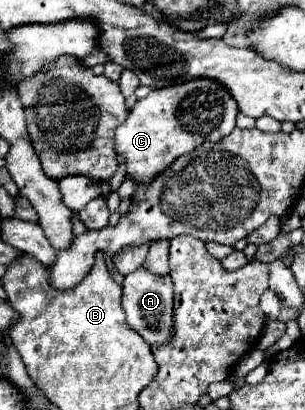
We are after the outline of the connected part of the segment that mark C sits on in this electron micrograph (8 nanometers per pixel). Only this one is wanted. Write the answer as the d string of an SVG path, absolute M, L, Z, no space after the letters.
M193 79L193 81L181 83L181 85L151 89L147 97L139 99L135 103L135 107L131 109L125 123L121 123L117 127L115 153L123 157L125 171L131 181L151 183L153 175L159 175L161 171L165 171L165 167L169 167L169 163L173 163L177 157L191 153L193 147L201 145L203 141L219 141L223 137L227 137L235 127L237 113L239 113L237 103L229 95L229 91L225 91L225 87L221 87L219 83L213 83L213 79Z

